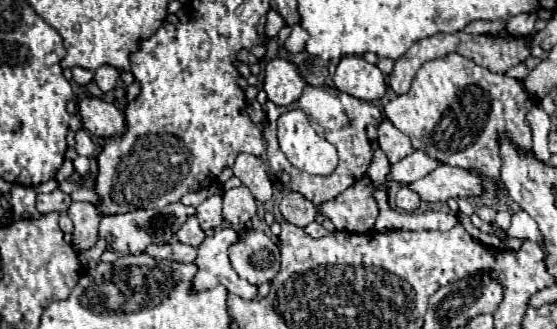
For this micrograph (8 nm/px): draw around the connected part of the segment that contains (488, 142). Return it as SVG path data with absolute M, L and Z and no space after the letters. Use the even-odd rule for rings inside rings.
M458 53L424 63L408 93L392 99L384 113L410 137L412 147L438 163L462 167L500 183L500 137L506 137L522 153L532 151L532 129L526 113L538 105L518 79L492 73Z

